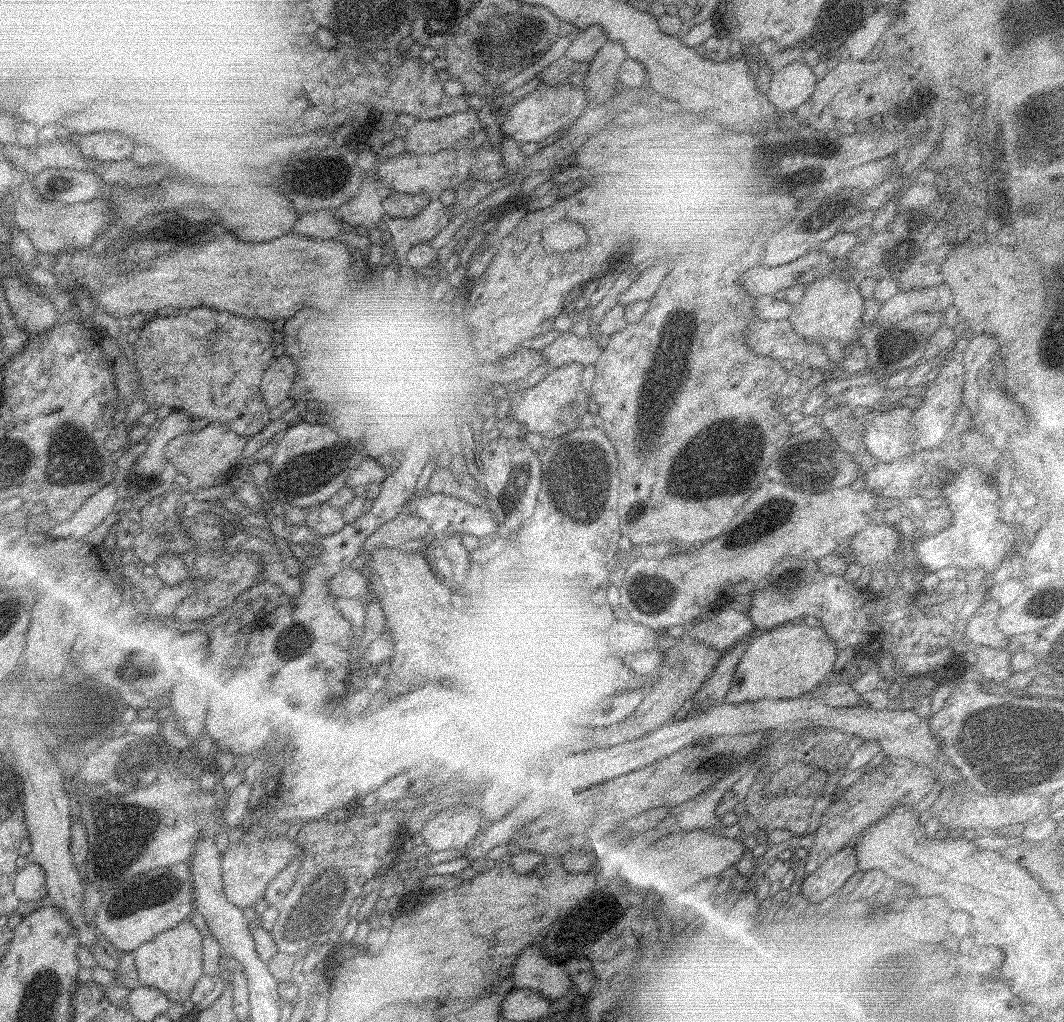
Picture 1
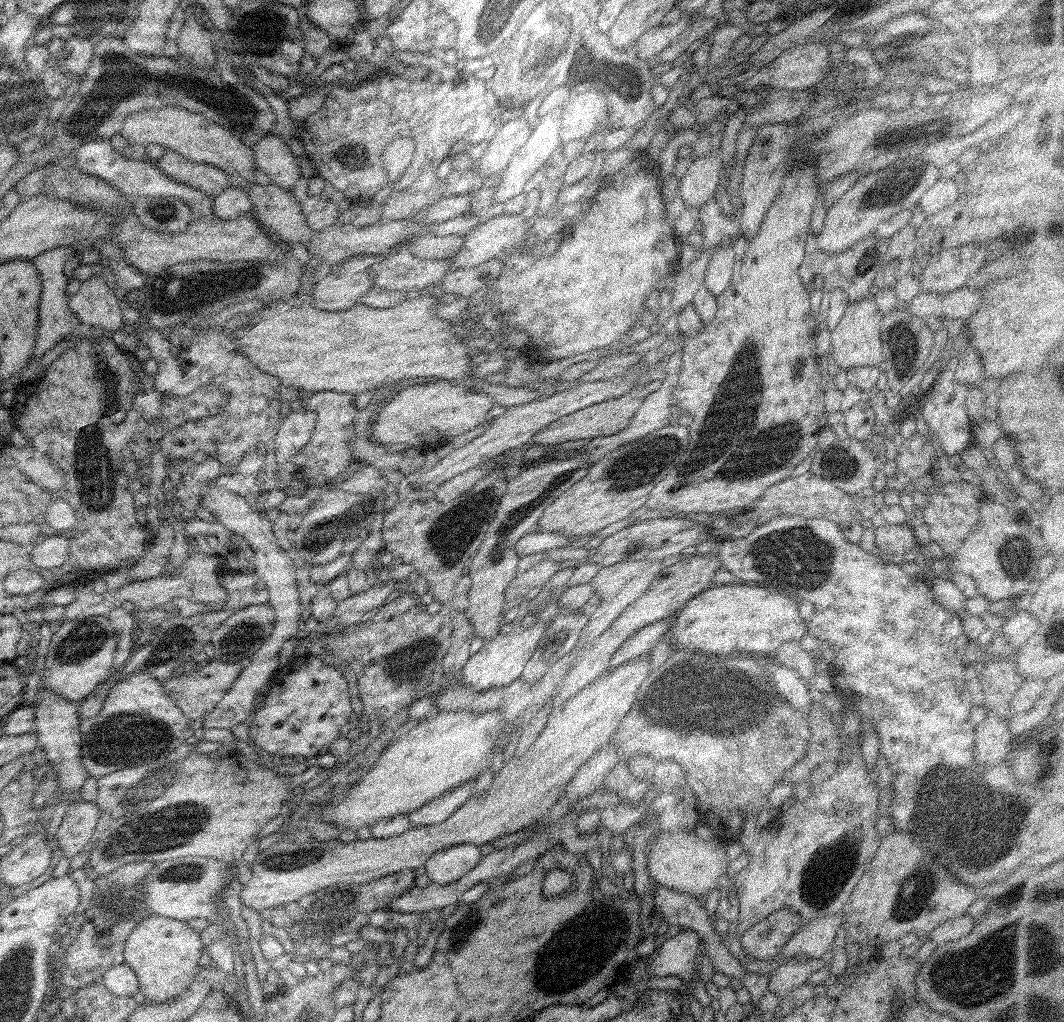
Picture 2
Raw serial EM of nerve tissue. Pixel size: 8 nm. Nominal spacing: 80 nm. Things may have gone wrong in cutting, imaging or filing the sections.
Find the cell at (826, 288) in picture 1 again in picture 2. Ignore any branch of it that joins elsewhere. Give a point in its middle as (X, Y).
(858, 336)

